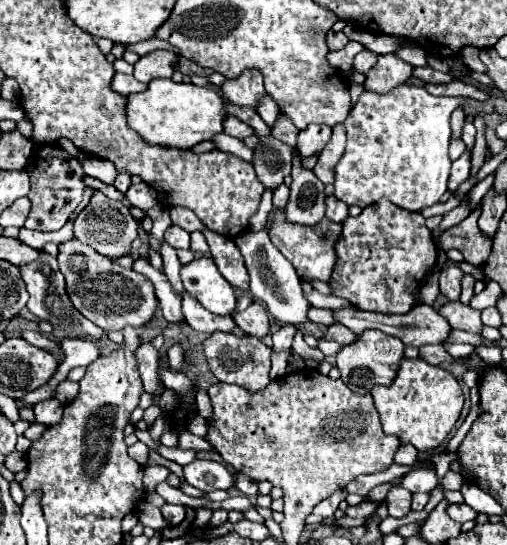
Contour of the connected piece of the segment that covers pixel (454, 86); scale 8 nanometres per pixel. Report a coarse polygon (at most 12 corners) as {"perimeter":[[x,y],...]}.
{"perimeter":[[460,80],[450,84],[424,84],[434,96],[470,96],[486,100],[486,92]]}

